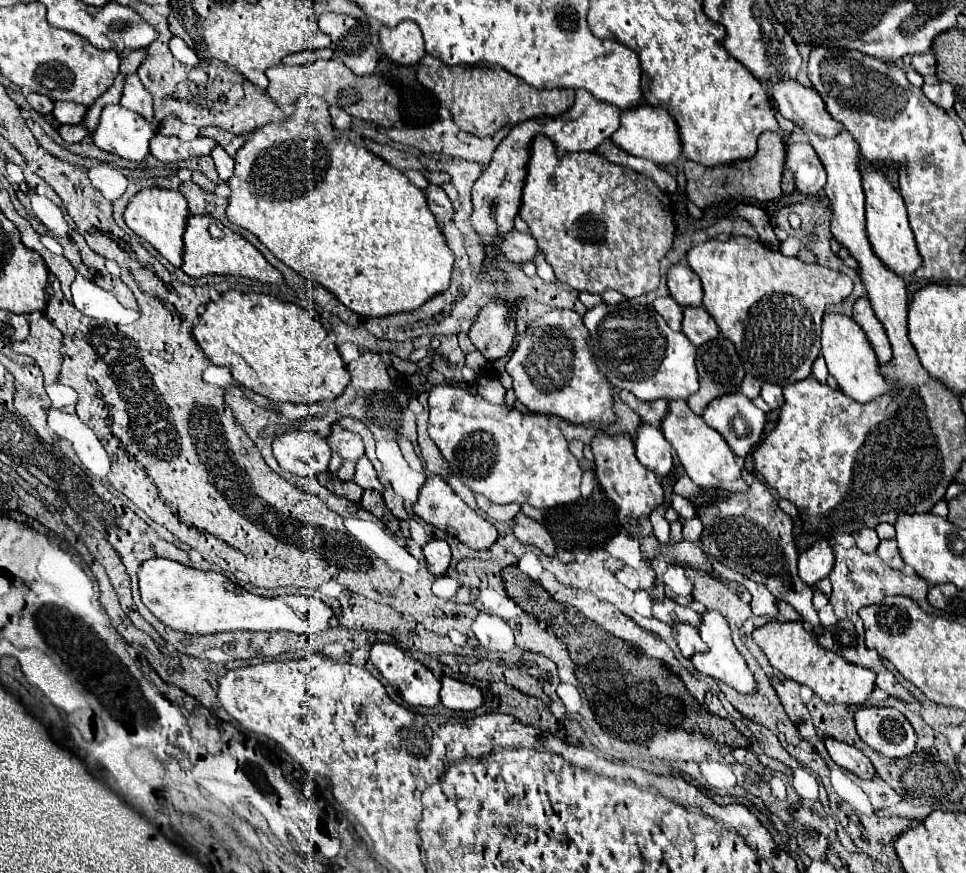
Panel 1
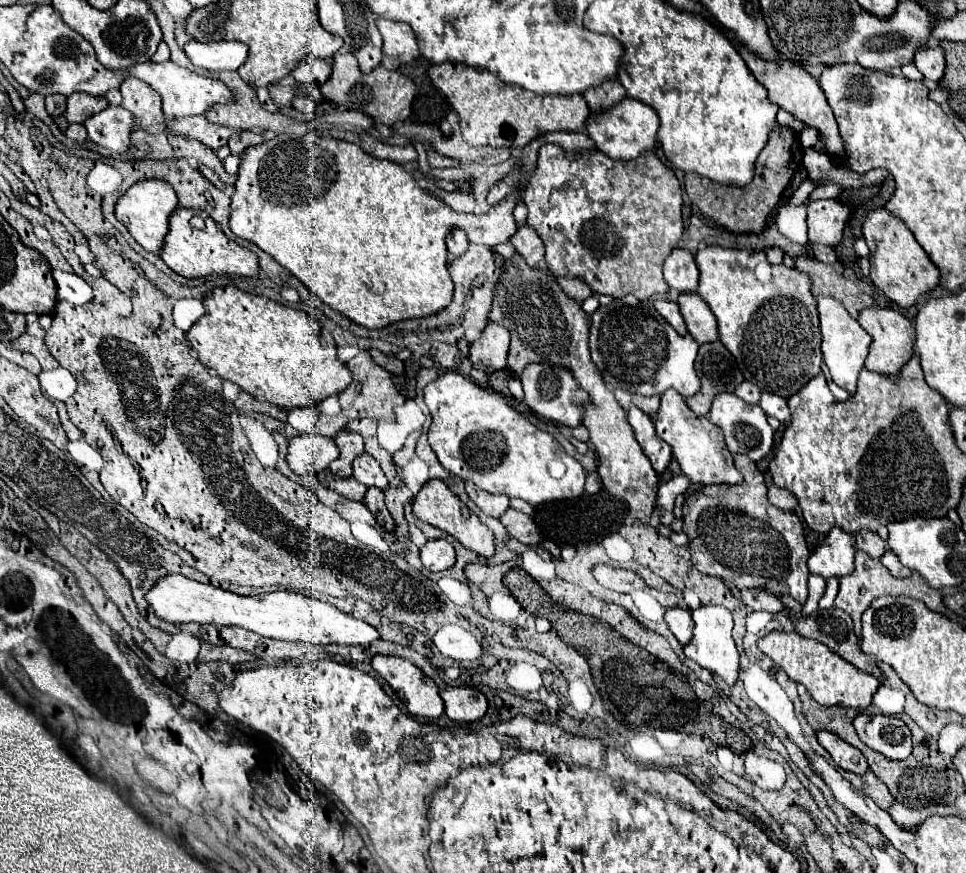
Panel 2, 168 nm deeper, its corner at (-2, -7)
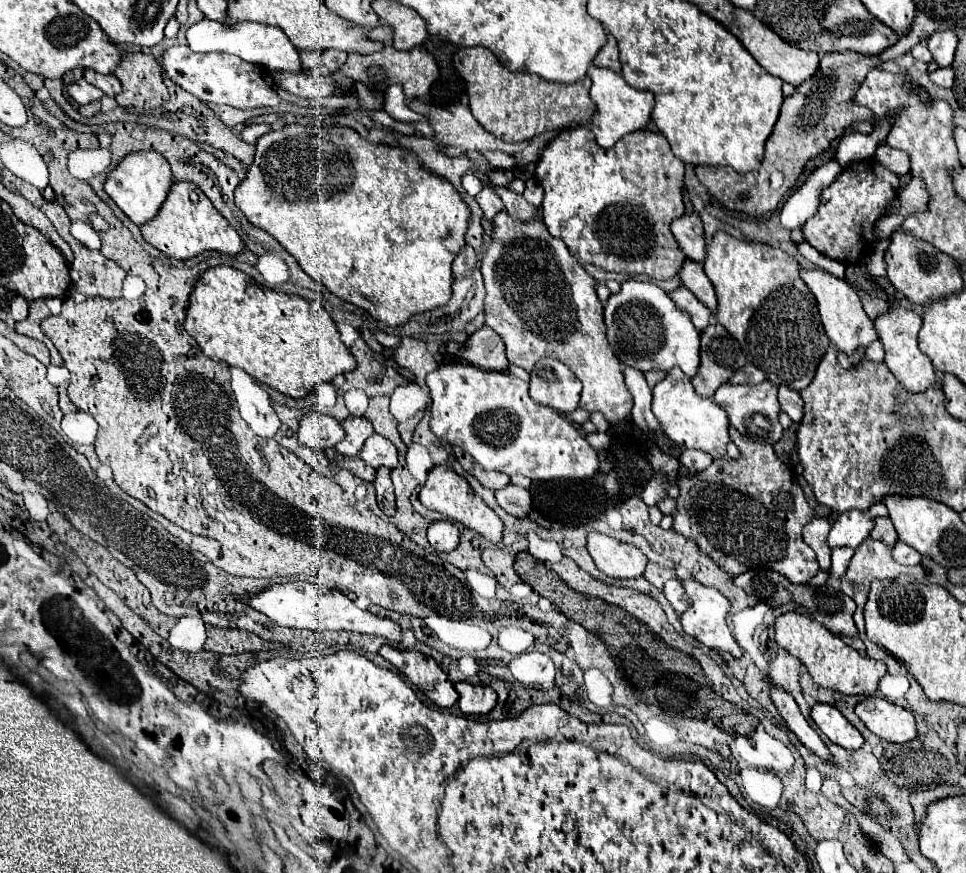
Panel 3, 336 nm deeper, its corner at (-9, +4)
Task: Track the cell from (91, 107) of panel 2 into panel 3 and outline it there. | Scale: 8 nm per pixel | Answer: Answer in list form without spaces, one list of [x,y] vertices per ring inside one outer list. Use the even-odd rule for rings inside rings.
[[[85,70],[85,80],[103,90],[107,96],[117,96],[121,92],[121,82],[115,74],[99,74],[95,70]]]

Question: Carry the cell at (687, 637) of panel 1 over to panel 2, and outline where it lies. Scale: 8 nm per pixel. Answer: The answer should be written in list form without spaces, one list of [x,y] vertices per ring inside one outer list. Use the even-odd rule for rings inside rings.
[[[674,607],[674,609],[668,609],[668,611],[666,611],[664,619],[666,619],[670,631],[674,633],[674,637],[676,637],[682,645],[688,645],[690,639],[692,639],[692,629],[694,629],[690,611],[680,609],[680,607]]]

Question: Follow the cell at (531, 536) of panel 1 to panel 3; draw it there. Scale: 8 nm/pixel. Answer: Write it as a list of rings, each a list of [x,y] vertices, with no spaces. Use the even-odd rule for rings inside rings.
[[[507,484],[501,490],[495,490],[495,498],[497,504],[507,510],[509,514],[517,516],[517,518],[525,518],[531,510],[531,494],[529,490],[515,486],[515,484]]]

